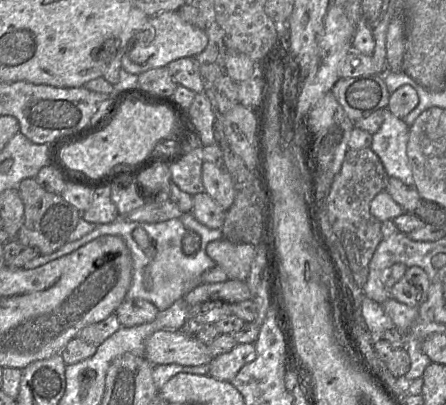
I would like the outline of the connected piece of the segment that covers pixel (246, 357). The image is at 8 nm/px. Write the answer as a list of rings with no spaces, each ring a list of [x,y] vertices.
[[[255,343],[237,344],[232,350],[214,358],[209,365],[209,375],[232,382],[238,372],[256,357]]]

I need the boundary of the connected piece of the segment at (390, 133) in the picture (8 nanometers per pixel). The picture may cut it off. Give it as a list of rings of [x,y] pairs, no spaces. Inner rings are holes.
[[[384,108],[382,112],[384,114],[384,121],[380,129],[372,134],[373,142],[370,148],[380,158],[389,177],[398,178],[407,186],[416,188],[412,168],[407,156],[410,128],[402,119],[394,116],[388,108]]]

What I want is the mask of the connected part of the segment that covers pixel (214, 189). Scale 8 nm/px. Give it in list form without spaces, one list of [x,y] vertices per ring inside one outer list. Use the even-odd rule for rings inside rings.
[[[204,161],[202,182],[205,192],[227,211],[234,202],[234,186],[227,170],[214,163]]]

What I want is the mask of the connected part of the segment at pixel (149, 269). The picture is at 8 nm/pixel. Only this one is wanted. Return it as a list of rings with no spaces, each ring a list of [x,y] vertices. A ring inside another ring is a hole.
[[[191,212],[183,213],[179,218],[173,218],[159,223],[144,223],[129,221],[122,216],[110,223],[98,224],[82,238],[69,241],[60,249],[48,255],[39,254],[24,265],[24,269],[34,269],[62,256],[70,254],[78,247],[102,236],[115,235],[121,237],[132,259],[132,282],[126,294],[126,299],[143,299],[152,303],[159,311],[169,308],[178,299],[183,298],[200,284],[202,274],[216,265],[215,261],[206,251],[207,245],[216,240],[223,239],[222,229],[212,229],[196,220]],[[192,230],[200,236],[198,251],[187,255],[183,249],[183,238]],[[146,278],[153,279],[153,287],[148,290],[144,286]]]

